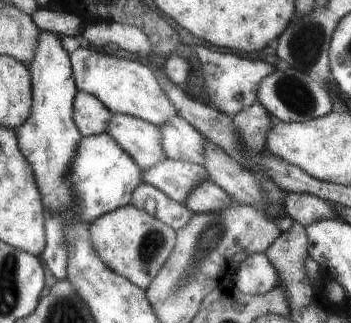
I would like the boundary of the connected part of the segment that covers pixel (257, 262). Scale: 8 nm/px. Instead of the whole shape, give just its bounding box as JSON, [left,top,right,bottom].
[232,253,279,295]

